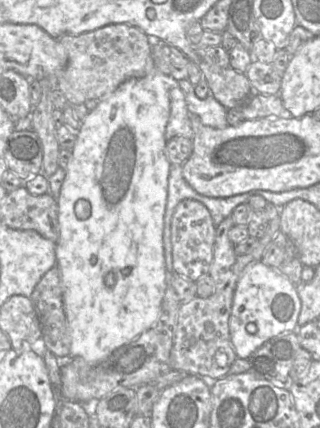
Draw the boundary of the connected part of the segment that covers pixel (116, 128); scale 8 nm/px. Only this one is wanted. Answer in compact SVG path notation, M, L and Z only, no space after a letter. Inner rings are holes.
M155 69L145 77L142 78L132 78L128 79L123 82L112 94L109 96L99 99L98 105L92 111L89 111L88 115L85 119L81 122L79 129L75 132L76 133L76 141L72 148L72 158L69 161L69 164L66 167L66 175L63 181L63 184L60 189L60 194L57 199L57 206L58 206L58 224L59 224L59 237L57 242L55 243L55 256L56 256L56 266L60 272L60 279L61 279L61 288L62 288L62 300L63 300L63 307L67 321L67 327L70 337L70 357L82 357L88 364L96 365L106 359L114 350L131 342L137 336L139 336L144 331L151 328L155 322L158 320L160 313L161 313L161 305L163 296L168 284L168 273L165 267L165 258L164 258L164 248L163 248L163 229L164 229L164 214L166 209L167 203L167 195L168 195L168 177L170 172L171 163L168 161L166 154L165 154L165 129L170 115L170 96L169 96L169 78L171 76L165 75L159 70ZM84 199L90 203L91 206L91 214L85 220L80 220L76 217L74 212L75 204L78 200Z

